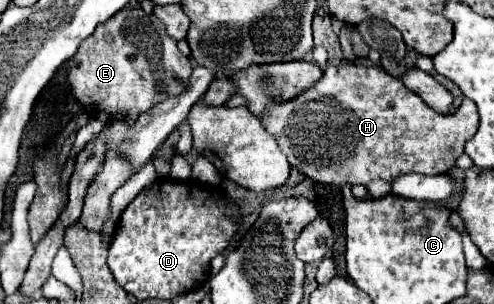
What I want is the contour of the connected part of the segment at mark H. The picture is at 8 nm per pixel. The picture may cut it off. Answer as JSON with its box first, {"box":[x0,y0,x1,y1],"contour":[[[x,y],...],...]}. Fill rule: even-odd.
{"box":[262,65,478,199],"contour":[[[330,65],[322,79],[316,81],[310,89],[304,89],[302,93],[298,93],[296,97],[292,97],[290,101],[272,101],[266,109],[264,109],[264,115],[262,115],[262,125],[266,127],[266,131],[270,135],[274,135],[274,139],[278,141],[282,153],[288,157],[290,165],[294,169],[298,169],[302,175],[310,177],[312,181],[316,183],[324,183],[324,185],[334,185],[334,187],[344,187],[344,185],[366,185],[368,189],[368,195],[374,197],[374,199],[380,199],[384,195],[390,193],[392,189],[392,181],[394,177],[400,177],[404,173],[410,173],[410,171],[422,171],[424,175],[442,175],[446,171],[450,171],[454,165],[456,165],[456,159],[464,153],[464,145],[468,139],[474,137],[476,129],[478,129],[478,111],[476,111],[476,105],[474,103],[468,103],[468,105],[460,105],[460,109],[454,113],[454,115],[442,115],[442,113],[436,113],[432,107],[428,107],[416,93],[410,93],[400,79],[388,75],[384,69],[378,69],[378,67],[366,67],[366,65]]]}

